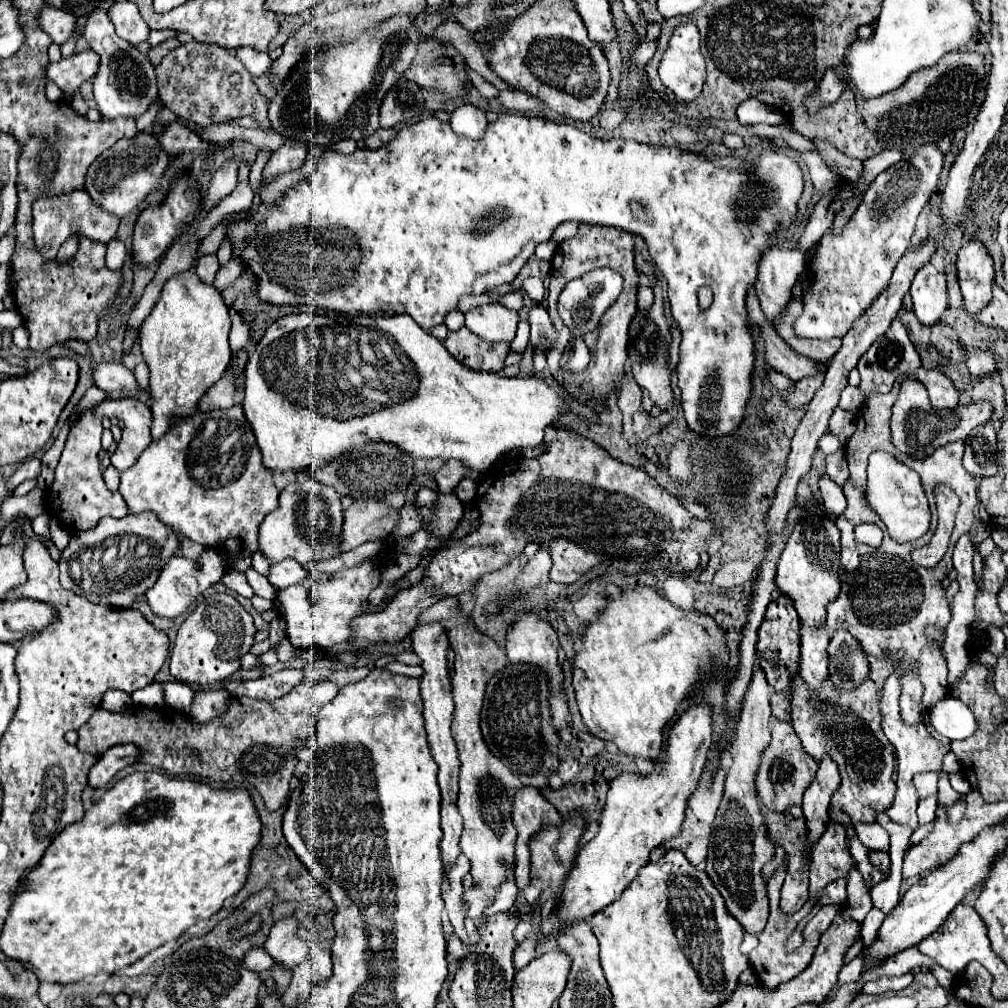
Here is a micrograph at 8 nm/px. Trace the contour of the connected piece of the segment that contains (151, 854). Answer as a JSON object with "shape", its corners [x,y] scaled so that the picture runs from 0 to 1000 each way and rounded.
{"shape":[[[132,766],[118,774],[112,782],[104,786],[104,790],[94,796],[82,810],[82,813],[66,819],[47,841],[45,849],[41,851],[39,859],[25,871],[25,883],[17,887],[9,909],[5,913],[5,921],[1,927],[1,940],[7,948],[13,948],[21,956],[27,956],[35,962],[39,972],[47,974],[59,974],[59,976],[70,976],[78,974],[86,968],[92,968],[96,964],[118,964],[124,958],[130,958],[150,942],[158,940],[160,937],[168,933],[176,933],[180,927],[186,925],[193,915],[209,911],[213,905],[219,903],[221,895],[227,889],[233,889],[247,869],[249,859],[249,847],[251,841],[257,837],[261,827],[261,817],[257,813],[255,802],[249,794],[247,784],[233,782],[233,784],[221,784],[221,782],[209,782],[205,778],[188,774],[188,772],[166,772],[158,766]]]}

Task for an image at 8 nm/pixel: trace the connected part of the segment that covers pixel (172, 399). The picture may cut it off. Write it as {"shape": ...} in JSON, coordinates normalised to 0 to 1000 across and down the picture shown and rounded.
{"shape":[[[191,268],[174,272],[162,282],[154,306],[138,327],[140,349],[150,367],[152,437],[162,435],[168,427],[168,413],[189,413],[197,395],[221,373],[229,357],[227,327],[229,315],[219,290],[211,282],[199,280]]]}

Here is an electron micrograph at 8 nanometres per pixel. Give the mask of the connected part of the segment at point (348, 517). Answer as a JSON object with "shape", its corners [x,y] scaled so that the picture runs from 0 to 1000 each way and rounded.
{"shape":[[[352,496],[342,506],[340,520],[340,540],[338,548],[350,546],[366,536],[376,536],[386,532],[396,518],[396,506],[384,498],[374,496]]]}

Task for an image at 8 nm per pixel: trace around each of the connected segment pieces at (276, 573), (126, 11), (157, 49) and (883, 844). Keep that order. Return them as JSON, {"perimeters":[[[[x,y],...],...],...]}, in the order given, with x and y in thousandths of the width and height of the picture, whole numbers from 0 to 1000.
{"perimeters":[[[[285,554],[281,558],[269,560],[267,577],[275,583],[285,583],[285,581],[291,581],[291,579],[297,579],[305,571],[307,571],[307,567],[301,562],[297,562],[293,556]]],[[[130,2],[114,4],[108,10],[108,18],[110,18],[114,30],[118,32],[118,36],[122,36],[126,42],[138,44],[138,42],[144,42],[146,40],[148,26],[140,18],[138,8],[134,4],[130,4]]],[[[170,38],[170,40],[164,40],[164,42],[160,42],[158,46],[152,46],[150,48],[150,52],[148,52],[148,58],[150,58],[150,62],[156,65],[170,50],[174,50],[174,48],[178,48],[180,46],[180,42],[176,40],[176,38]]],[[[868,815],[868,817],[848,817],[846,823],[850,825],[852,833],[854,833],[860,841],[882,845],[882,827],[880,827],[880,823],[874,821],[870,815]]]]}

